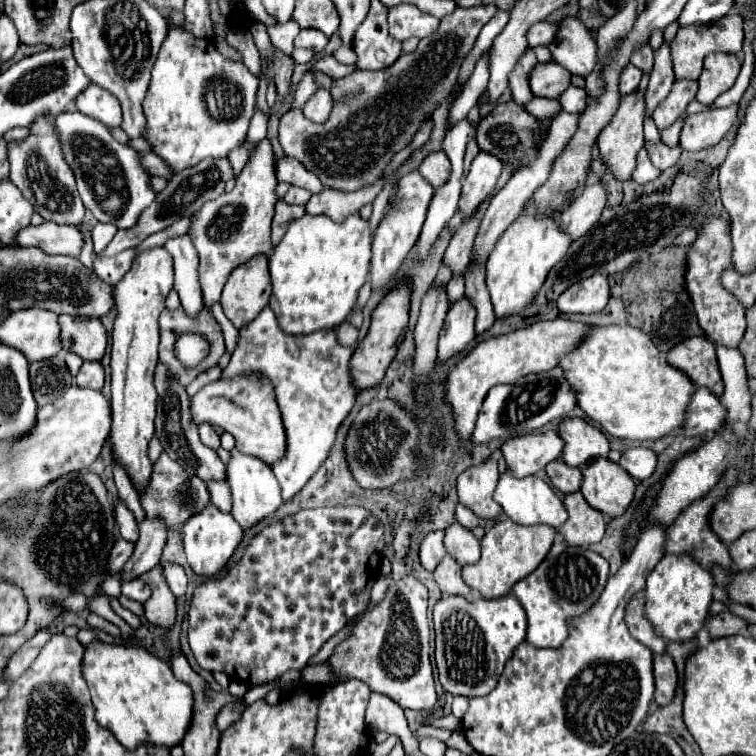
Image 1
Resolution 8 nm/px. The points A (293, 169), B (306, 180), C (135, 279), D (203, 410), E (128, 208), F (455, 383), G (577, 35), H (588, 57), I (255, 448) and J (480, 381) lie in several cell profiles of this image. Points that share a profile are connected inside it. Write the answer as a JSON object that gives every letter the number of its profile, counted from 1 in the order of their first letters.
{"A":1,"B":1,"C":2,"D":3,"E":4,"F":5,"G":6,"H":6,"I":3,"J":5}

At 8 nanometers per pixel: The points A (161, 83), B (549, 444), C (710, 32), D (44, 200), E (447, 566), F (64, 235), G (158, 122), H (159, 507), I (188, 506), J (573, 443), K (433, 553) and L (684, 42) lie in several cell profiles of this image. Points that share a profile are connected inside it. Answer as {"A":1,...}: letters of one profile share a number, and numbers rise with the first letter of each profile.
{"A":1,"B":2,"C":3,"D":4,"E":5,"F":6,"G":1,"H":7,"I":7,"J":8,"K":9,"L":3}

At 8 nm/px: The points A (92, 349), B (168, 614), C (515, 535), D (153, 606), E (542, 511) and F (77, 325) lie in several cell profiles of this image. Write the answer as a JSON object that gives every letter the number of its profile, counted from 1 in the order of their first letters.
{"A":1,"B":2,"C":3,"D":2,"E":4,"F":1}

